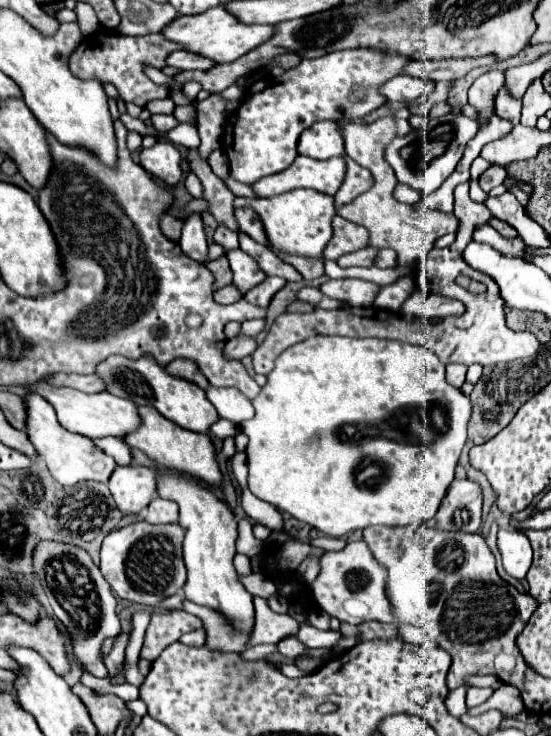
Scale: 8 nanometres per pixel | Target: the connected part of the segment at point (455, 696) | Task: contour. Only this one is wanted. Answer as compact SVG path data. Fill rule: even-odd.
M463 688L451 690L451 692L447 694L447 698L445 698L445 704L447 704L447 710L449 710L453 716L461 718L461 716L467 712L467 706L465 706L465 690L463 690Z

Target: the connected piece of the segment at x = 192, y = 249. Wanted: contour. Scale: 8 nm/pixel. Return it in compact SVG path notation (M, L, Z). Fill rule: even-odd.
M193 214L183 222L181 238L179 238L181 250L193 258L199 264L207 262L207 240L205 240L205 230L203 230L203 220L201 214Z

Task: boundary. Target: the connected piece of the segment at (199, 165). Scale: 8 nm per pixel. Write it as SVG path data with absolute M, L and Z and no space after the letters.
M189 150L189 168L191 172L199 178L201 186L203 186L203 200L209 206L209 212L215 216L217 224L233 230L233 232L241 232L237 228L237 220L235 220L235 208L233 208L233 194L231 190L223 184L223 180L219 176L213 174L211 166L199 158L197 150Z

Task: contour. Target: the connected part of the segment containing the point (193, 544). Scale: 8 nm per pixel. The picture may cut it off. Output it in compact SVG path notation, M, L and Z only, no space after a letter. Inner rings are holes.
M163 470L157 474L157 492L161 498L171 500L179 506L179 520L181 528L185 530L183 540L183 558L187 566L187 584L185 594L189 600L215 608L225 614L231 624L239 630L249 630L255 622L253 610L253 596L241 586L237 580L237 572L233 568L235 556L235 540L237 540L237 520L229 506L219 500L213 490L205 484L195 482L187 474Z

